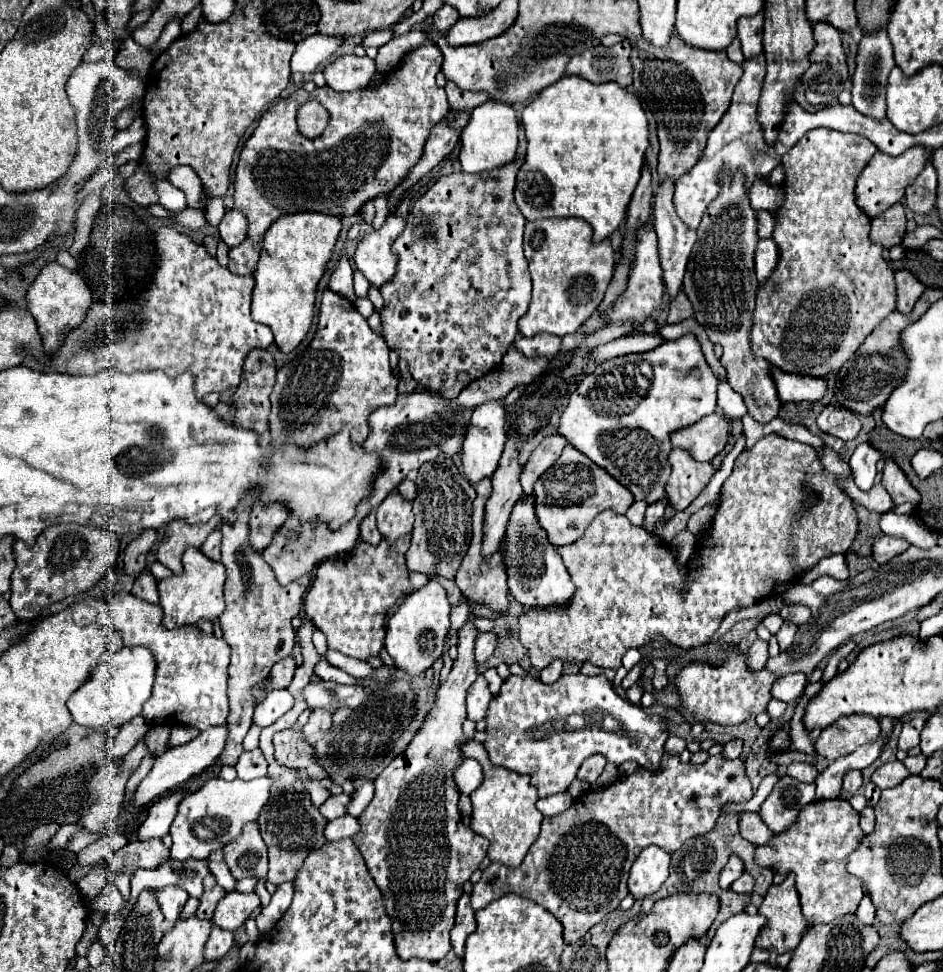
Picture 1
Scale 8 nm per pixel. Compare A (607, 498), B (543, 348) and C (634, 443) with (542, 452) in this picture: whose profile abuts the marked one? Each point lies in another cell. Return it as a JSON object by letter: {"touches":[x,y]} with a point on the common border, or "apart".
{"A":{"touches":[548,469]},"B":"apart","C":{"touches":[563,437]}}

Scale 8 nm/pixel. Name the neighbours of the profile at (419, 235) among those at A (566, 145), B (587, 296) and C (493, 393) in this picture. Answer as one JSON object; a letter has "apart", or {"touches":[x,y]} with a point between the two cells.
{"A":{"touches":[513,193]},"B":{"touches":[530,276]},"C":{"touches":[487,372]}}

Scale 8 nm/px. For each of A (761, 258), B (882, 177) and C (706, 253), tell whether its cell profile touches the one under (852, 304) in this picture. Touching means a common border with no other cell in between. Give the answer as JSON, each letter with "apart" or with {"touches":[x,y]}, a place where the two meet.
{"A":{"touches":[778,261]},"B":{"touches":[855,186]},"C":{"touches":[750,331]}}

